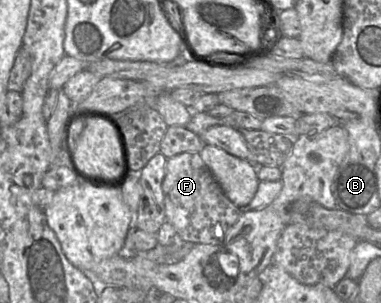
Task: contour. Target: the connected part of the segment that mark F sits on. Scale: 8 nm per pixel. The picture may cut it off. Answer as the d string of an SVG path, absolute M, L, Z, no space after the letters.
M184 152L167 159L162 190L166 221L171 223L184 242L220 242L242 212L224 194L198 152Z

